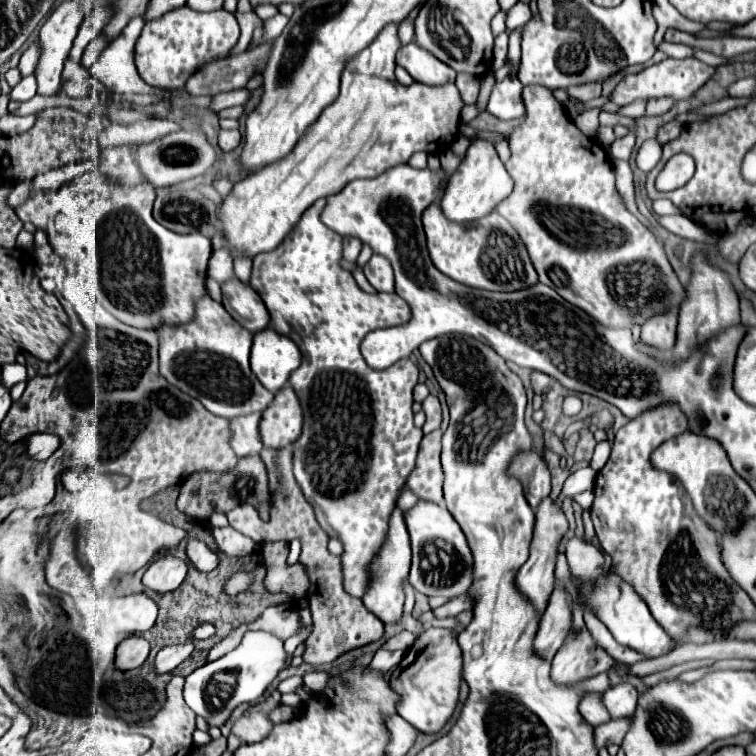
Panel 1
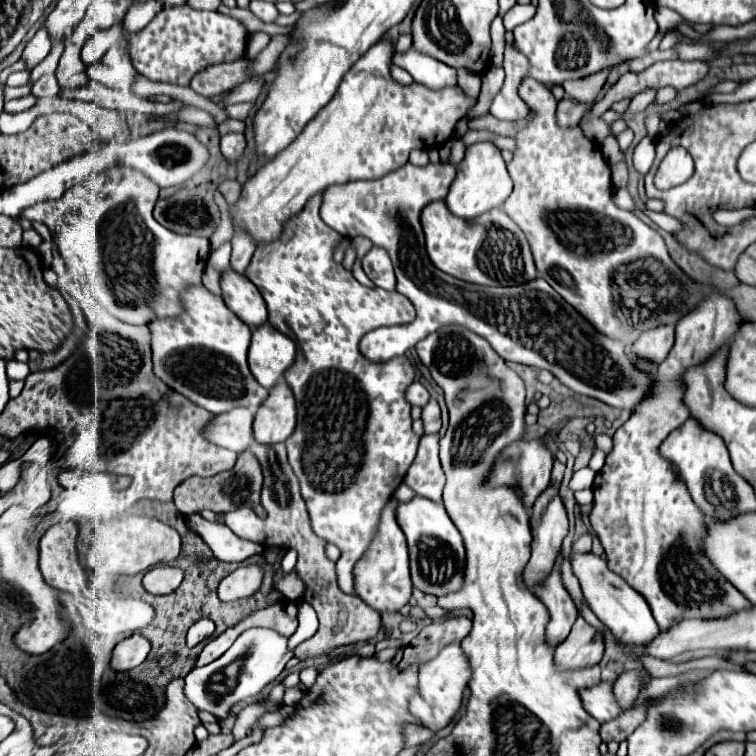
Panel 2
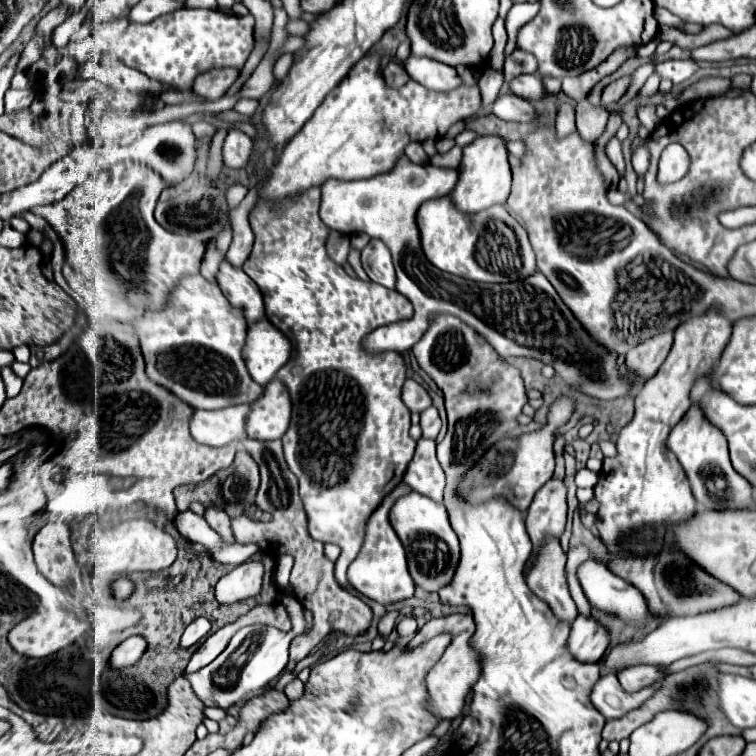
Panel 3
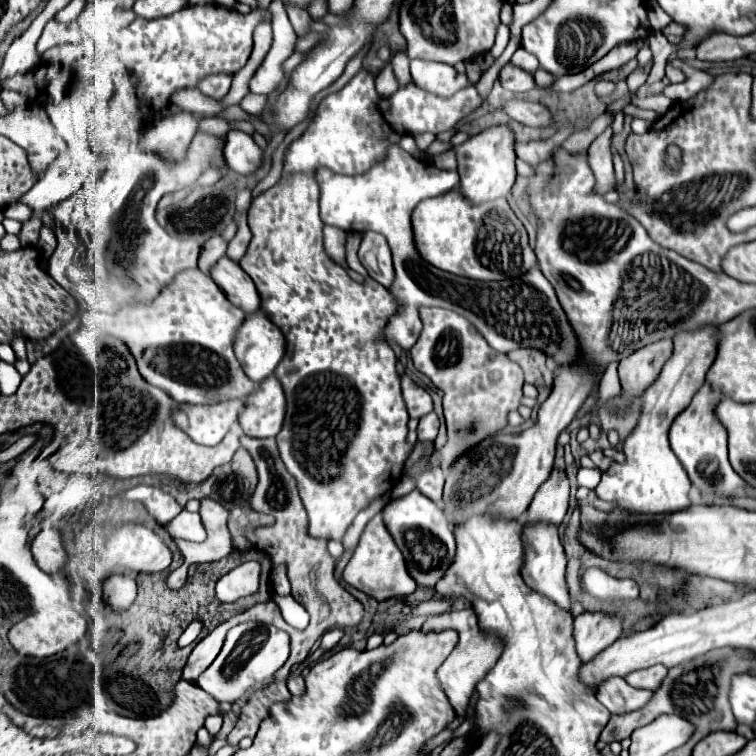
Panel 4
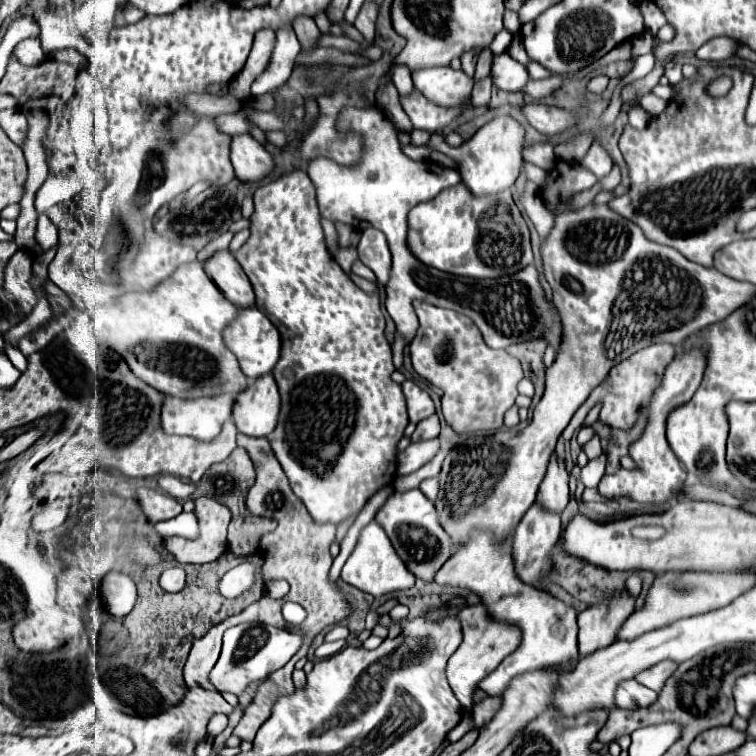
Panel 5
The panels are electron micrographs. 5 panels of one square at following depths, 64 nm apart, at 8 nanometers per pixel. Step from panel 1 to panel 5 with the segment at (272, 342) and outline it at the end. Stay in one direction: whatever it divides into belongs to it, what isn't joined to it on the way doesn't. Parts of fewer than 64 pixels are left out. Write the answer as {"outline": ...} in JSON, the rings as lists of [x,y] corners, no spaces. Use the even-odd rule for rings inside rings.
{"outline":[[[258,308],[240,310],[238,320],[234,320],[226,328],[224,340],[226,340],[228,348],[234,352],[234,356],[238,358],[238,364],[240,364],[242,372],[250,380],[256,380],[264,374],[270,374],[274,370],[278,358],[280,358],[280,332],[276,330],[274,324],[270,324],[270,320]]]}

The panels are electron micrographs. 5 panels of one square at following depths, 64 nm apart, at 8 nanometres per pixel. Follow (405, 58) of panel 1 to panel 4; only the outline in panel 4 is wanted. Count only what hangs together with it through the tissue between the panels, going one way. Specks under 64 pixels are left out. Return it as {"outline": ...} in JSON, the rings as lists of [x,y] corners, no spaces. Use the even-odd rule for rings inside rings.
{"outline":[[[410,60],[410,74],[412,82],[432,94],[440,94],[444,98],[456,94],[458,90],[468,86],[468,78],[458,74],[454,66],[430,62],[430,60]]]}

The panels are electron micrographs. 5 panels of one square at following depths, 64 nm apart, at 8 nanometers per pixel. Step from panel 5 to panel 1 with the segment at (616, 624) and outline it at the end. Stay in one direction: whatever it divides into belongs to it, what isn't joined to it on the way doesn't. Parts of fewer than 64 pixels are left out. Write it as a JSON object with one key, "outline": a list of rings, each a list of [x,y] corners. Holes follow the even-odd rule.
{"outline":[[[572,612],[574,624],[580,624],[580,634],[576,640],[568,640],[562,644],[558,654],[552,660],[552,672],[550,678],[556,684],[576,684],[582,680],[588,680],[592,676],[598,676],[600,672],[618,670],[622,664],[618,664],[612,656],[608,656],[588,634],[582,614]]]}

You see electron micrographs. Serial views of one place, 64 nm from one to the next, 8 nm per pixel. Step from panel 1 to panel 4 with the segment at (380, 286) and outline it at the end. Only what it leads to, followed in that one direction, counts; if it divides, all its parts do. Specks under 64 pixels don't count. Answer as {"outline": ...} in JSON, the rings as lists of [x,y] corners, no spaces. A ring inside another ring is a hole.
{"outline":[[[366,232],[362,244],[360,244],[360,262],[368,270],[368,276],[380,282],[382,286],[390,288],[394,282],[394,266],[390,248],[384,240],[384,236],[376,232]]]}

